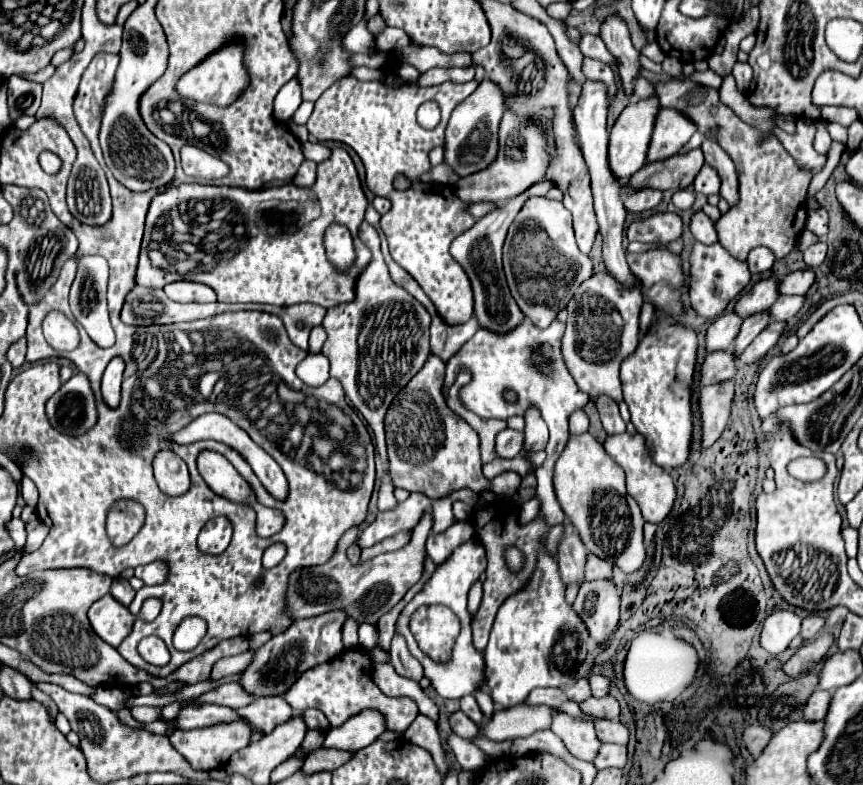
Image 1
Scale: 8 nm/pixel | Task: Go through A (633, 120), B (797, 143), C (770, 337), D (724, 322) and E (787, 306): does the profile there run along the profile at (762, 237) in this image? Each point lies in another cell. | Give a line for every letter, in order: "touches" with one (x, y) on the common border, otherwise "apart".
A: touches (658, 100)
B: touches (790, 154)
C: apart
D: apart
E: apart

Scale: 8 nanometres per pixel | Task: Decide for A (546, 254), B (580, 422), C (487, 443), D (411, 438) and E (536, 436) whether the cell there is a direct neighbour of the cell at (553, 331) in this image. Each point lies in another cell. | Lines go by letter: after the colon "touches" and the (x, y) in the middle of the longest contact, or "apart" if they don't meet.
A: touches (536, 325)
B: touches (568, 419)
C: touches (461, 398)
D: touches (443, 380)
E: touches (542, 420)

